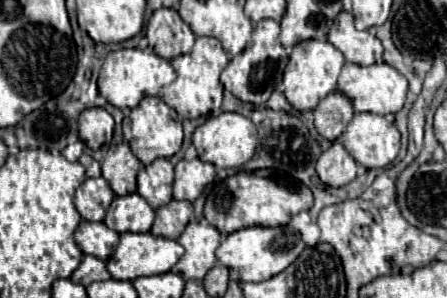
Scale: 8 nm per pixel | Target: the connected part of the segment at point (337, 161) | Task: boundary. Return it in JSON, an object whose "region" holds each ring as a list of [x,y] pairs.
{"region":[[[333,141],[333,145],[323,151],[321,159],[317,161],[317,173],[323,183],[331,187],[343,187],[355,179],[357,163],[345,151],[341,141]]]}

